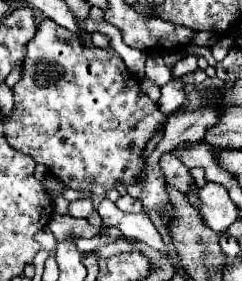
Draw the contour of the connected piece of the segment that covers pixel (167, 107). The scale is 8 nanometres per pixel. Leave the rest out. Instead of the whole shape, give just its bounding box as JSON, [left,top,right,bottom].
[157,81,185,117]

